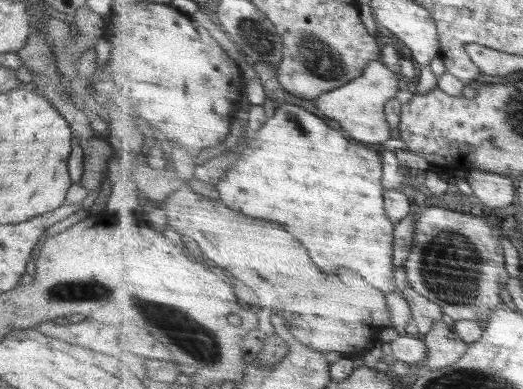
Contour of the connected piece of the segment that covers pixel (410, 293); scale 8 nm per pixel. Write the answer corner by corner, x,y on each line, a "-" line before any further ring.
409,285
406,290
403,290
404,298
409,300
413,309
413,323
419,328
420,335
424,336
433,330
435,324
443,320
444,310
440,304
426,298
414,289

